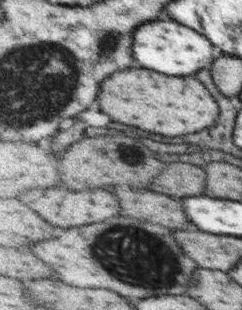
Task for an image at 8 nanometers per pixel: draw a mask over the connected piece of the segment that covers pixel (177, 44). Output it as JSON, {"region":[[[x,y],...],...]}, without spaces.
{"region":[[[154,20],[150,24],[142,24],[138,36],[134,36],[134,56],[138,56],[142,68],[150,68],[170,76],[190,76],[214,62],[214,46],[202,34],[186,28],[184,24]]]}

